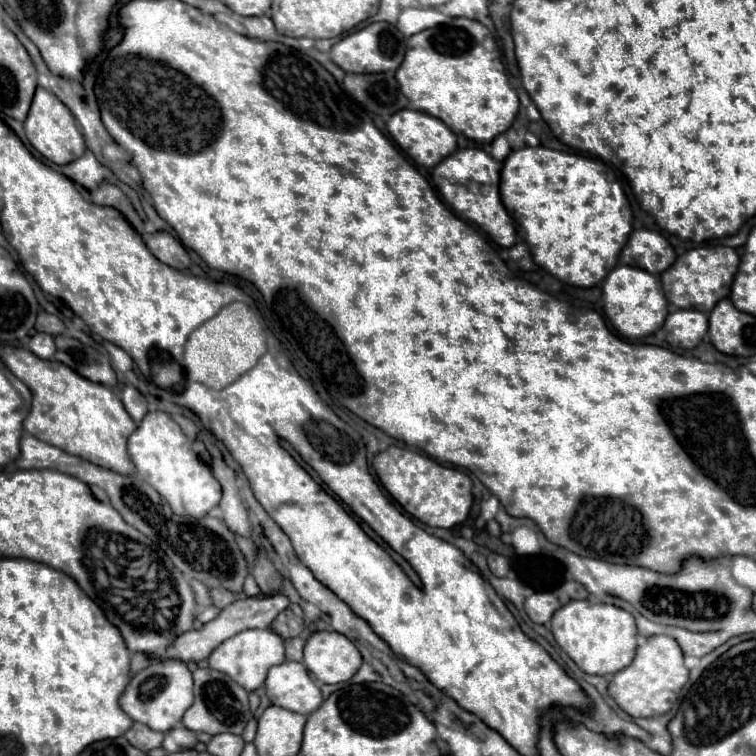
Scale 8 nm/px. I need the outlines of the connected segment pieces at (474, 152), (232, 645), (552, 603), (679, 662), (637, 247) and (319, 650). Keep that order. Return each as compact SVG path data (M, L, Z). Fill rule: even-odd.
M459 149L445 157L433 169L433 183L439 189L441 197L451 205L451 209L473 223L477 223L499 247L513 247L515 245L515 225L509 213L505 211L501 197L499 197L499 173L501 163L495 161L483 149Z
M270 626L267 629L249 629L241 631L239 635L227 639L221 643L211 655L209 655L209 665L213 669L219 669L221 673L227 673L237 685L243 685L247 691L255 691L263 687L267 679L267 669L281 665L285 661L285 645L283 639L271 631Z
M549 591L535 593L525 599L525 611L533 623L549 623L549 619L559 607L561 607L559 599Z
M655 635L637 647L637 657L629 667L613 675L609 683L609 695L631 717L655 717L667 713L675 705L687 679L689 669L683 663L683 651L677 641L669 635Z
M639 229L631 233L627 245L621 251L619 263L647 269L649 273L659 275L675 263L675 251L661 233Z
M335 631L313 633L305 645L305 665L319 683L335 685L349 681L363 665L355 645Z

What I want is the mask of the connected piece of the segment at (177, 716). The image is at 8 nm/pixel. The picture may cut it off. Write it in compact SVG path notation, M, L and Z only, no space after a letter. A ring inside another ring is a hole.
M177 659L153 663L147 669L141 669L131 679L125 693L119 699L121 709L133 721L139 721L159 733L167 733L167 729L173 729L177 723L181 723L181 717L191 707L191 701L193 701L193 677L191 671L185 667L185 663Z

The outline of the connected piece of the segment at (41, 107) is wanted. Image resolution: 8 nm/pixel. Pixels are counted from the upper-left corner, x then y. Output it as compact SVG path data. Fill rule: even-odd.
M37 87L29 115L25 119L25 135L27 135L29 143L45 159L49 159L57 165L67 165L85 153L85 141L83 141L83 135L79 133L77 125L79 125L79 121L71 115L71 111L53 93L49 93L43 87Z

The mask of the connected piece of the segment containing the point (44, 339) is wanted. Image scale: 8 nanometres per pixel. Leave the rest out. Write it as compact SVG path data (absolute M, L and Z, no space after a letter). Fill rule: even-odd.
M37 333L29 341L29 351L33 351L41 359L51 359L55 355L55 343L53 337L47 333Z

